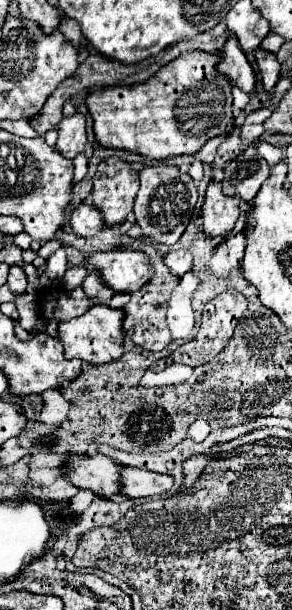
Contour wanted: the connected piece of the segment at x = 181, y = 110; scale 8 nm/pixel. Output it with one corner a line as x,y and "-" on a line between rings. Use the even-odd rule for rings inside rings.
186,51
144,83
90,93
86,105
94,119
96,141
102,147
126,149
148,159
198,153
208,139
224,135
234,121
232,85
216,71
218,61
220,57
212,53

